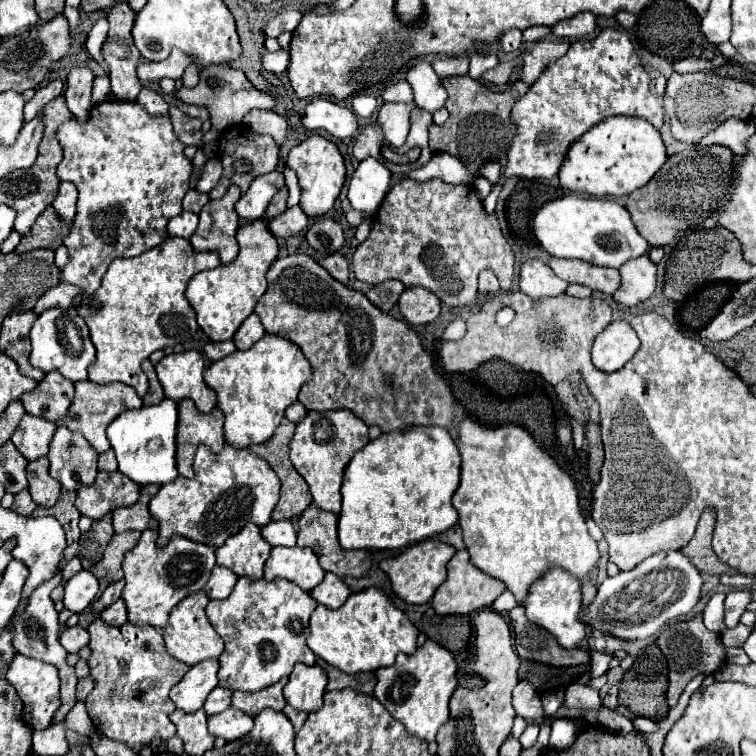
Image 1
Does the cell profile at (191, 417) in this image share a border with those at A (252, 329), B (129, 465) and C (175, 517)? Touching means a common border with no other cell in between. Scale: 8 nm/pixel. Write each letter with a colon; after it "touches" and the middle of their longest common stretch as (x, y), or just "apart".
A: apart
B: touches (176, 440)
C: touches (193, 458)

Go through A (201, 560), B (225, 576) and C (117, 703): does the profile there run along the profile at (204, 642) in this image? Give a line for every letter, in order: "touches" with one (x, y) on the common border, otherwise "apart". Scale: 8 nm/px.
A: touches (178, 603)
B: touches (207, 594)
C: touches (169, 653)

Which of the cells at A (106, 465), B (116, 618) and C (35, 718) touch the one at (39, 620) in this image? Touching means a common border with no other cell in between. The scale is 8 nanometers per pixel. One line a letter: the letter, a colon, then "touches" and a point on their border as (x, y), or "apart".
A: apart
B: apart
C: touches (58, 674)

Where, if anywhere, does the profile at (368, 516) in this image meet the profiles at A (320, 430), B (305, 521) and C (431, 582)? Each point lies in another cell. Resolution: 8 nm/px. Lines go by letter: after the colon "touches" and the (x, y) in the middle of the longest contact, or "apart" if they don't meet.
A: touches (343, 474)
B: touches (339, 540)
C: touches (420, 541)

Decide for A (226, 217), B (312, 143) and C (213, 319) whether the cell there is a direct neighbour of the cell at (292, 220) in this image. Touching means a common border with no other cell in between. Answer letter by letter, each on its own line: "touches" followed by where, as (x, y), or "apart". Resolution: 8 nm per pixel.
A: apart
B: touches (303, 210)
C: touches (269, 230)

